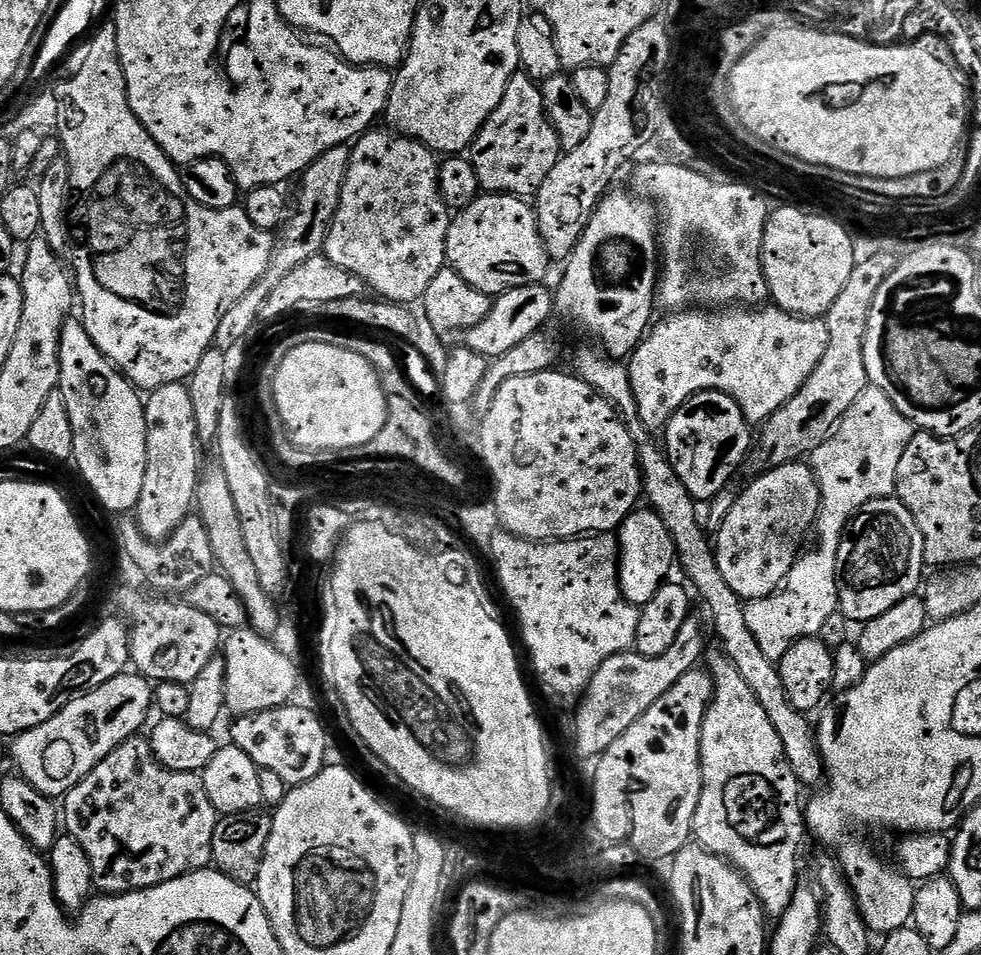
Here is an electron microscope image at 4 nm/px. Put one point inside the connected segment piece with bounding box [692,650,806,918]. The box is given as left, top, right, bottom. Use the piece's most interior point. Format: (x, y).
(749, 813)

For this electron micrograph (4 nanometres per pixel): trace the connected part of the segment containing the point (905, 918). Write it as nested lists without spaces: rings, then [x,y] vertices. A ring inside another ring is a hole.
[[[860,840],[846,841],[838,851],[838,859],[840,869],[848,879],[852,893],[856,895],[856,904],[860,907],[862,918],[873,933],[887,934],[905,927],[911,921],[916,888],[903,872],[891,863],[883,864]]]

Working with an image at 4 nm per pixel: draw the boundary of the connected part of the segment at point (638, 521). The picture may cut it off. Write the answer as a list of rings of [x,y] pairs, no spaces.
[[[640,506],[624,519],[618,529],[620,555],[618,571],[620,574],[620,589],[630,603],[642,606],[658,594],[658,590],[669,583],[672,567],[678,564],[674,538],[670,538],[670,530],[666,530],[666,522],[658,518],[651,507]]]

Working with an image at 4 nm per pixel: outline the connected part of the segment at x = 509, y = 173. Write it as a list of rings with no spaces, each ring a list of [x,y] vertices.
[[[518,70],[506,86],[502,102],[498,102],[494,114],[486,118],[470,149],[470,159],[481,189],[488,194],[503,192],[521,198],[531,197],[542,182],[546,182],[546,174],[554,170],[561,155],[558,134],[544,113],[540,84],[524,70]]]

